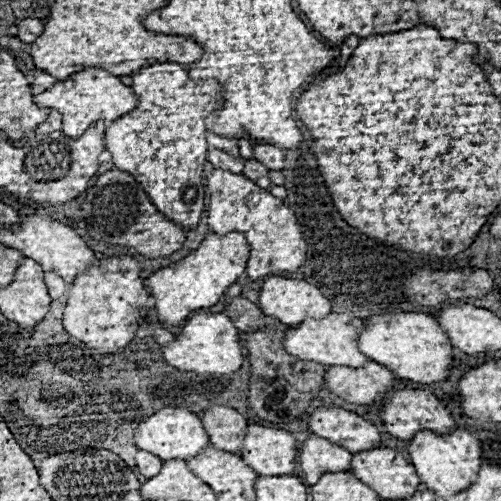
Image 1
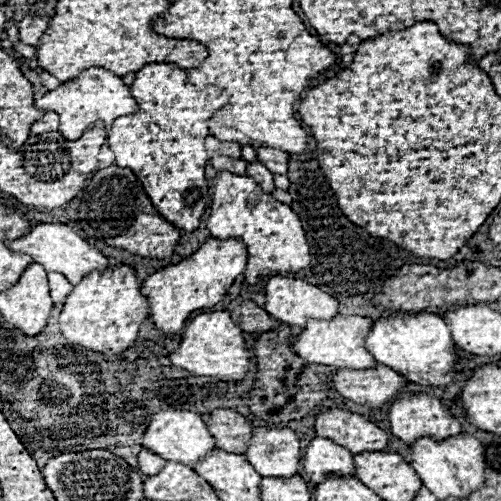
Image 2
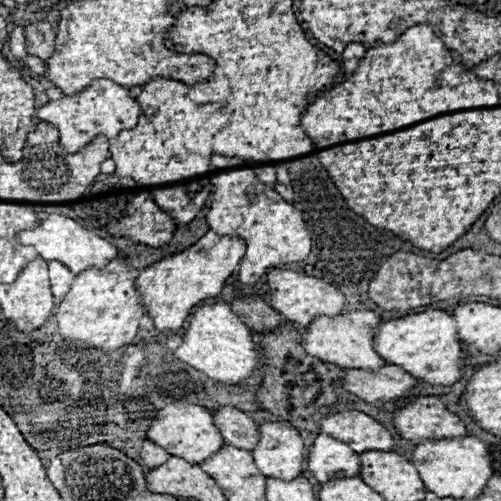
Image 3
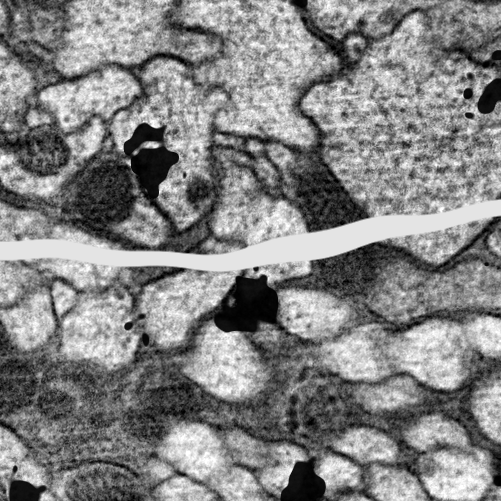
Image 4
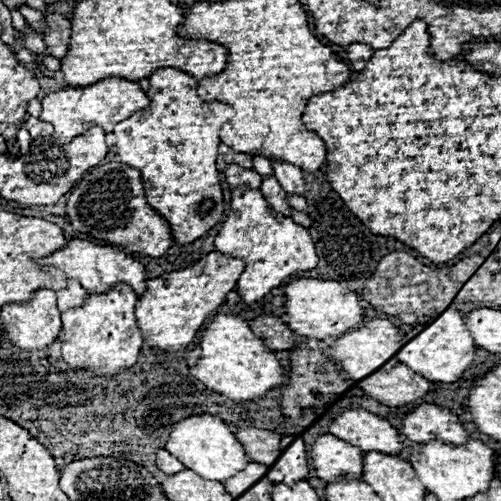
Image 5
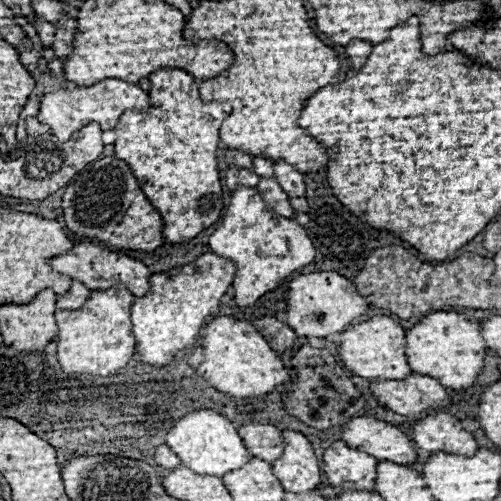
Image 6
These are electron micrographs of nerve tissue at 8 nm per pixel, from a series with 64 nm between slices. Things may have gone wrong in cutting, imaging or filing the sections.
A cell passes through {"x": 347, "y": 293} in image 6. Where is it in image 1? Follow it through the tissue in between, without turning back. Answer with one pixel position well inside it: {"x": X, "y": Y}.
{"x": 292, "y": 301}

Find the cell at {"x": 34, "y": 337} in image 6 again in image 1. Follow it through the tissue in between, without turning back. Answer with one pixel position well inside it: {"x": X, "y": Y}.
{"x": 26, "y": 302}

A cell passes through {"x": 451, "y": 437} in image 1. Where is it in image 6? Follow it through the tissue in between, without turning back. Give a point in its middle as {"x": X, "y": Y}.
{"x": 459, "y": 483}

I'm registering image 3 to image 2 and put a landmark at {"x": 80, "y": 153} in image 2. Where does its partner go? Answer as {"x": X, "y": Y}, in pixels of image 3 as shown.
{"x": 81, "y": 165}

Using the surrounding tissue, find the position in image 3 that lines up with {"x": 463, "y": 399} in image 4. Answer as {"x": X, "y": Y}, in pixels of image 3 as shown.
{"x": 463, "y": 393}

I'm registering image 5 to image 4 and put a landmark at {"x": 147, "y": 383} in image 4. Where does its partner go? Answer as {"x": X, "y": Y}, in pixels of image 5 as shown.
{"x": 150, "y": 379}

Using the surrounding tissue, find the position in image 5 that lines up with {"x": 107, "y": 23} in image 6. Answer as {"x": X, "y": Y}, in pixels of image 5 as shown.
{"x": 109, "y": 25}

